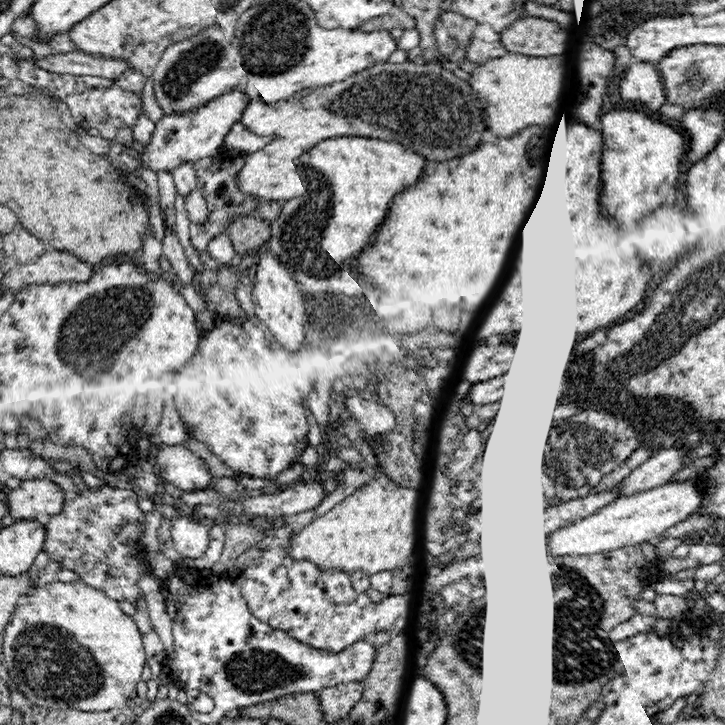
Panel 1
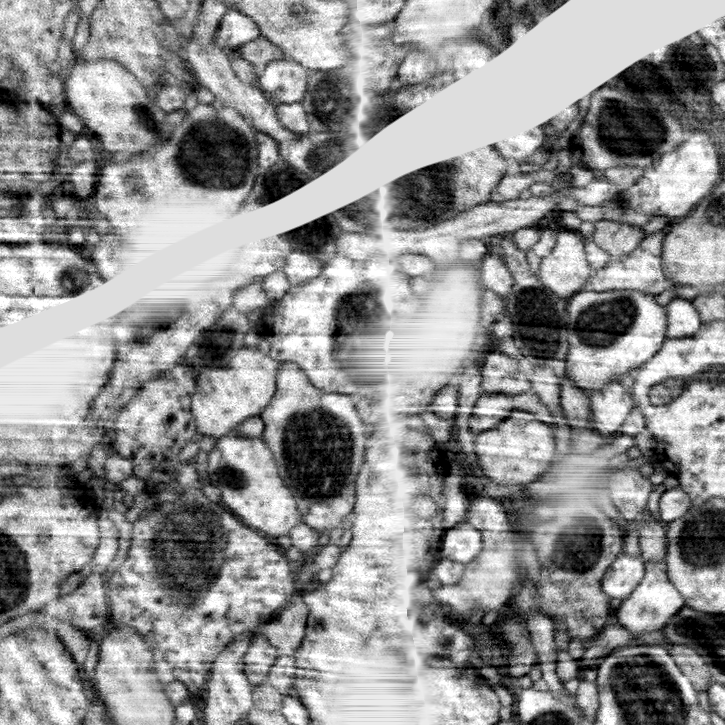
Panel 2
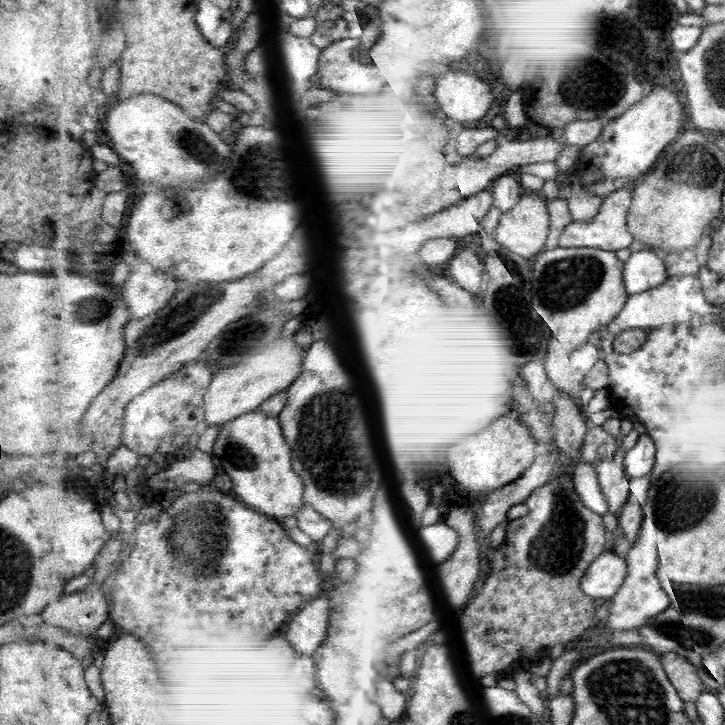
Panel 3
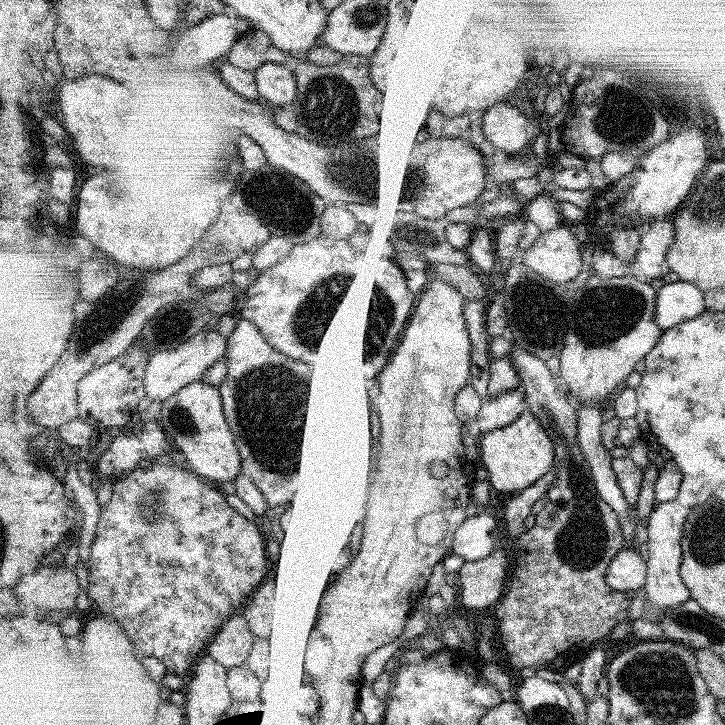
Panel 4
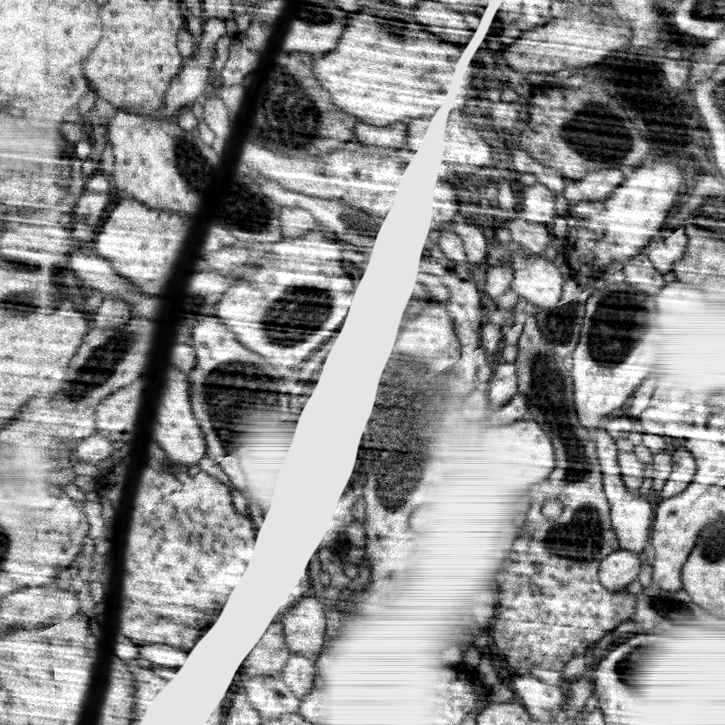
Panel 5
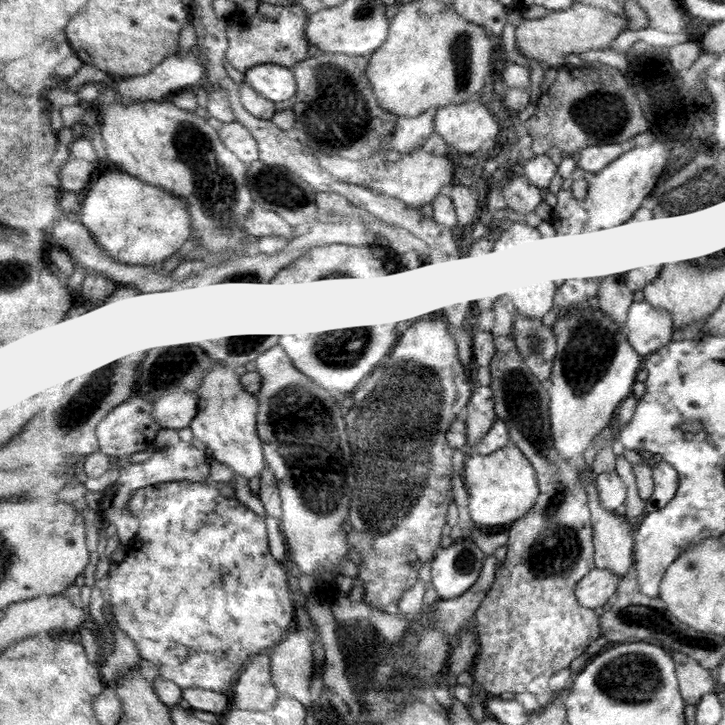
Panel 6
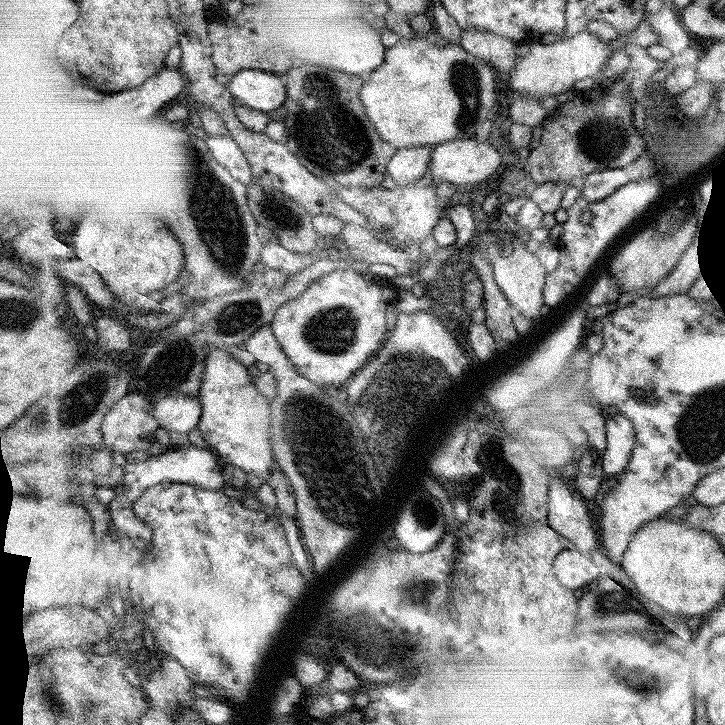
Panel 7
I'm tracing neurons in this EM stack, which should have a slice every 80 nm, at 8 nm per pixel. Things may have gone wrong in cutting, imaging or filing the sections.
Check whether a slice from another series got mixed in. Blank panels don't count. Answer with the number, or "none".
1

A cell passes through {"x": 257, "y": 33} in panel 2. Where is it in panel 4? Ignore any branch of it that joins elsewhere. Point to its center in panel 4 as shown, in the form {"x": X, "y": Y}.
{"x": 213, "y": 39}

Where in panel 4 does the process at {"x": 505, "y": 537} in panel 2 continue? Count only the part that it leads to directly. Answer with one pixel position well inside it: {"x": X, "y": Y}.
{"x": 484, "y": 582}

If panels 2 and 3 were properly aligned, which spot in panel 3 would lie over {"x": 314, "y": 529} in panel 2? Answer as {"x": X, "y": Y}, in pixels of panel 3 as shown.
{"x": 330, "y": 516}

